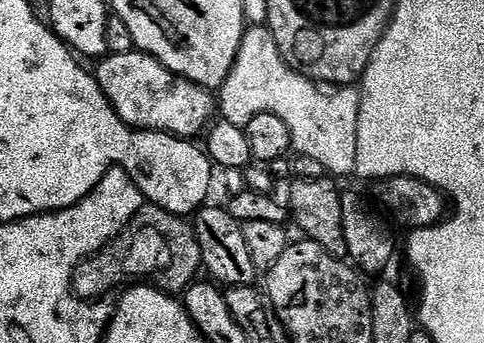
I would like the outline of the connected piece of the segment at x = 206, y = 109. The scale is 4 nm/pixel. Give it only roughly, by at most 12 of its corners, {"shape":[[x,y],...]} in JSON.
{"shape":[[146,52],[109,54],[98,86],[131,128],[197,138],[210,89]]}

